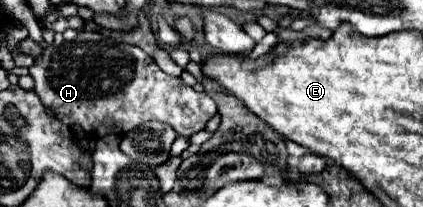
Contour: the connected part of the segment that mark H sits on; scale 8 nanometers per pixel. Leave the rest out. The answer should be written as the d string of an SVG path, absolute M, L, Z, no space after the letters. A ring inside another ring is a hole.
M80 31L72 43L46 47L30 67L30 75L36 83L34 91L38 93L38 97L46 107L54 109L56 119L64 121L64 125L70 125L70 127L80 125L86 133L94 137L104 137L108 133L114 133L114 135L128 133L150 119L164 121L172 125L178 135L190 137L202 131L206 121L216 115L216 103L206 93L196 93L192 87L184 85L178 77L164 73L154 63L154 59L148 57L140 47L106 39L104 35L94 31Z

